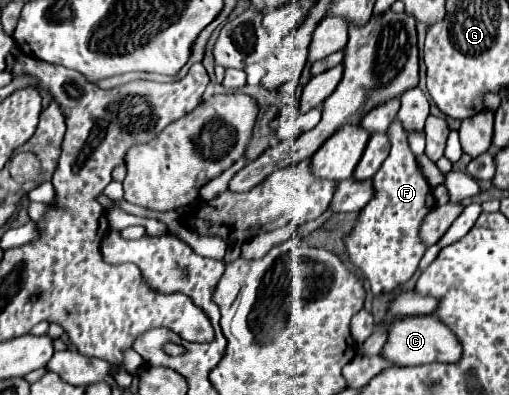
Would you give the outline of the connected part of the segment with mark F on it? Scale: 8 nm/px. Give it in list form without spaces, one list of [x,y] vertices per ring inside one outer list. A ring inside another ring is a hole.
[[[393,120],[387,130],[391,150],[379,172],[371,178],[373,198],[359,212],[355,228],[343,238],[347,254],[353,266],[357,266],[371,284],[373,296],[393,292],[401,288],[417,270],[417,264],[425,252],[419,240],[419,224],[423,216],[435,206],[431,186],[421,174],[421,168],[407,146],[407,134],[399,120]]]

